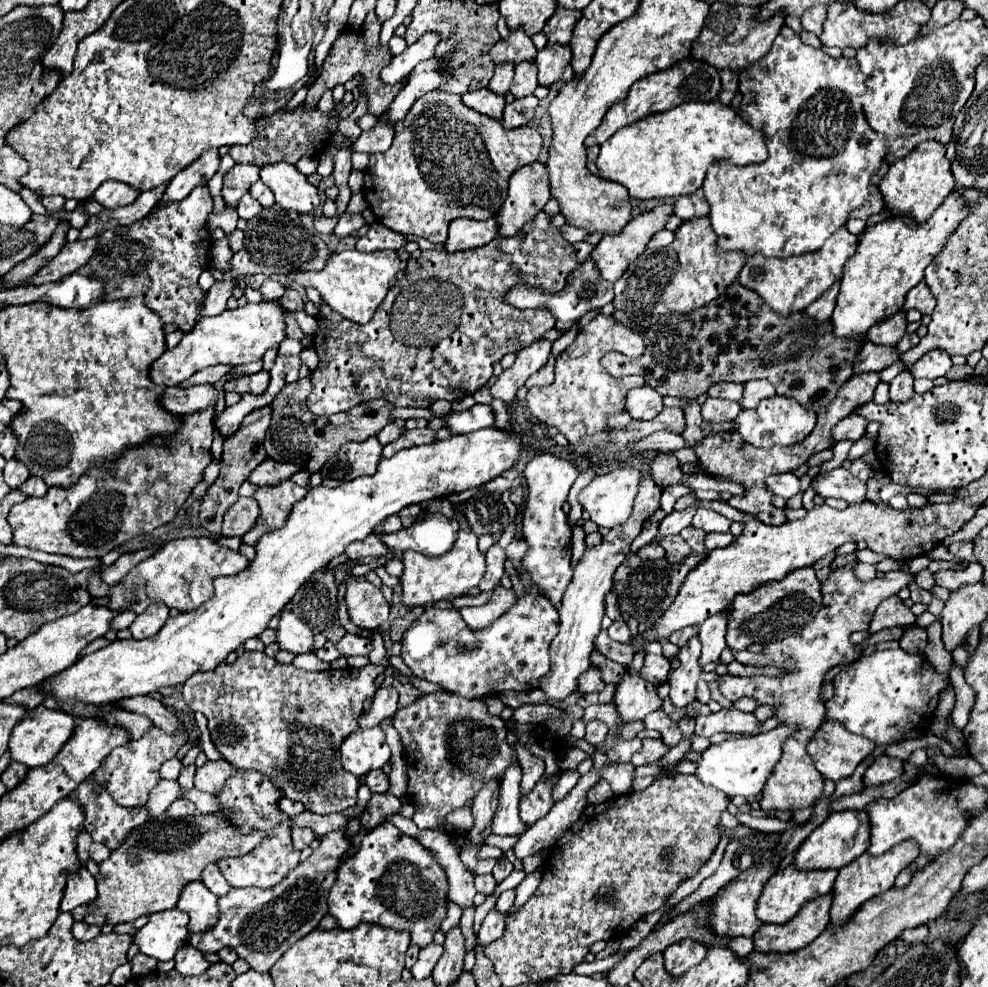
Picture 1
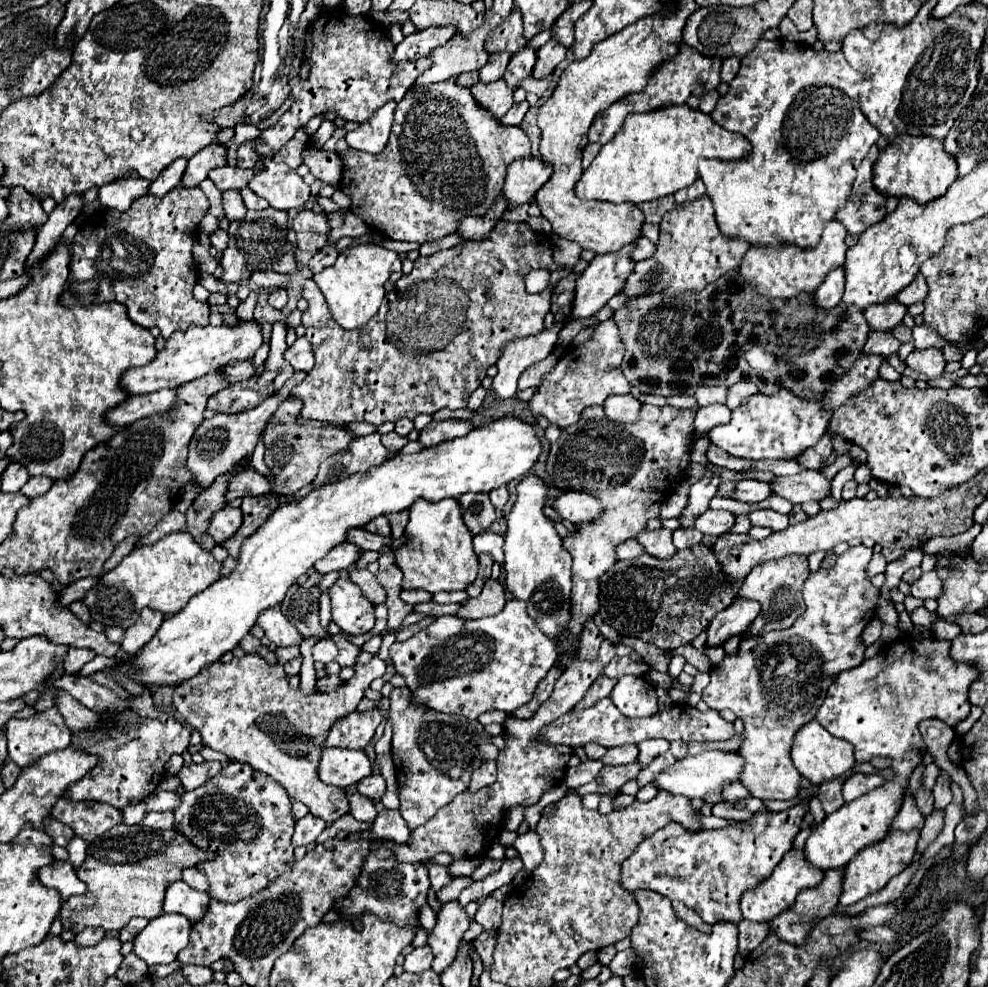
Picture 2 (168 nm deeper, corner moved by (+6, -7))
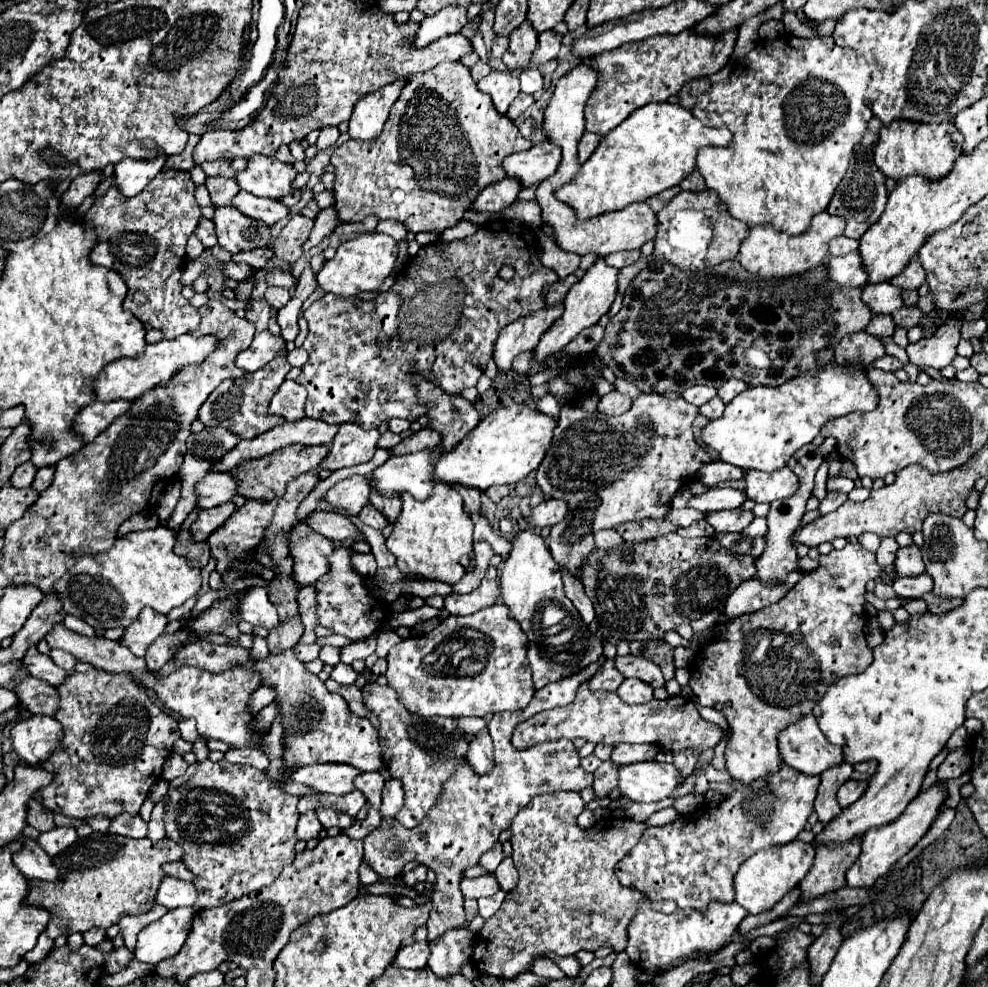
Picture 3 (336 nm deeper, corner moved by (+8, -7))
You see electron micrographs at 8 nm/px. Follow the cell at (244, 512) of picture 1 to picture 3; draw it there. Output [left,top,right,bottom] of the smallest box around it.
[190,502,236,542]

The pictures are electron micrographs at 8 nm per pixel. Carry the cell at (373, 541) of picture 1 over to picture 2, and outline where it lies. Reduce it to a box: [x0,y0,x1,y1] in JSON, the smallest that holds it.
[314,542,360,574]

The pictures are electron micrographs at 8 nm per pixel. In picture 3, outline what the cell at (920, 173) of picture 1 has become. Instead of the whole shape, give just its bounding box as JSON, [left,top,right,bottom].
[874,122,962,182]

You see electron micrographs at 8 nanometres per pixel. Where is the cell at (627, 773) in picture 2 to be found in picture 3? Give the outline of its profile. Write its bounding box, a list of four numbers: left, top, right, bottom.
[592,760,618,798]

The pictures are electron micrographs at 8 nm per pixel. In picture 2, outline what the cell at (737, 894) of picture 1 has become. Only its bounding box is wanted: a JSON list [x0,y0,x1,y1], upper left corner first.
[620,800,808,924]

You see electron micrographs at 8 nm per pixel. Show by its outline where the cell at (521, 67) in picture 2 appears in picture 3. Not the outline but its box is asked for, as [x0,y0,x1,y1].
[502,22,538,72]

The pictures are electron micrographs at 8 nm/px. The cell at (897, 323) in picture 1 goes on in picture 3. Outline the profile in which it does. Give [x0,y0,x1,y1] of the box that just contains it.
[862,282,902,314]

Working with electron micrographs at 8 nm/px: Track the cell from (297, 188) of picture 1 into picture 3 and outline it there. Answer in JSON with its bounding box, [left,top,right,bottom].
[236,156,296,198]

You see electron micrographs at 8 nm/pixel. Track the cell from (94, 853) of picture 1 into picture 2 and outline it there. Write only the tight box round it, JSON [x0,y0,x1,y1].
[66,836,86,868]

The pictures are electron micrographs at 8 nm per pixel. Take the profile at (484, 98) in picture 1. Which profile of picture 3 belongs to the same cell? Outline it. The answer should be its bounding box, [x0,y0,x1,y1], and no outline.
[478,72,520,114]

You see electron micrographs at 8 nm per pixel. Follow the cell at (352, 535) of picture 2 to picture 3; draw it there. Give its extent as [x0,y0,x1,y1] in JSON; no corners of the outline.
[306,510,362,542]

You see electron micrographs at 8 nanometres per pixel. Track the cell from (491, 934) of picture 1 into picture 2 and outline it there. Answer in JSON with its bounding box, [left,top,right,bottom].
[474,896,502,930]

